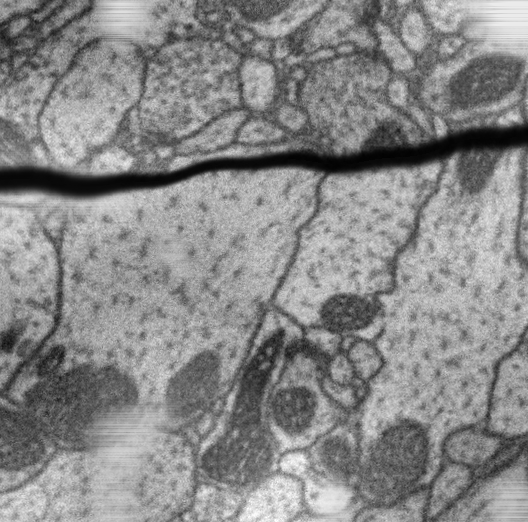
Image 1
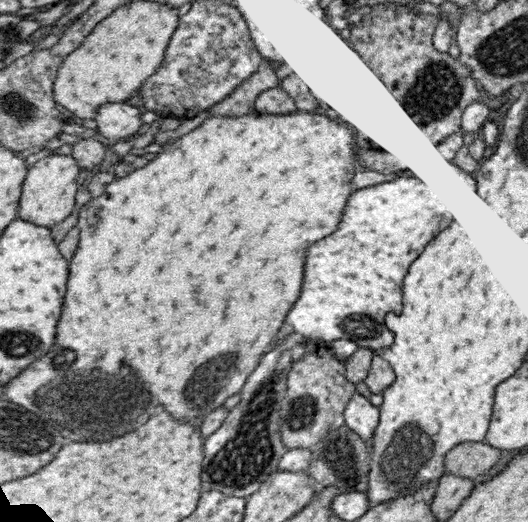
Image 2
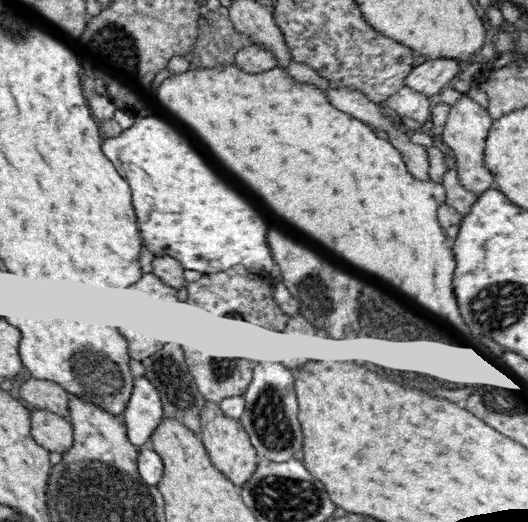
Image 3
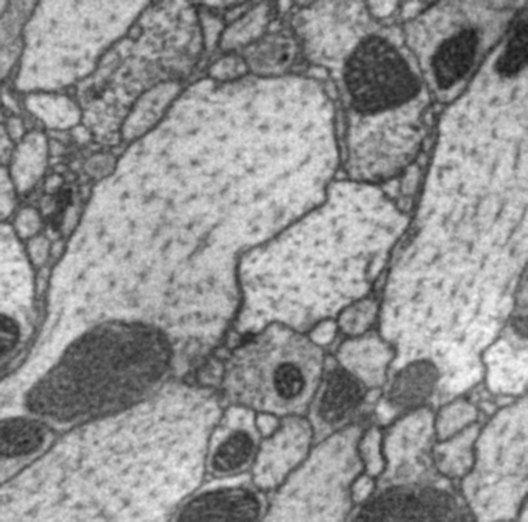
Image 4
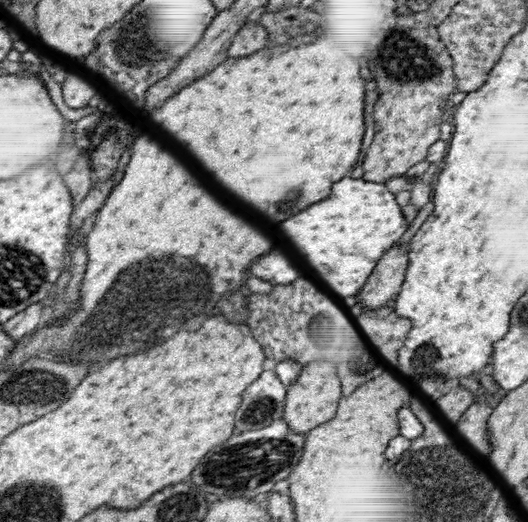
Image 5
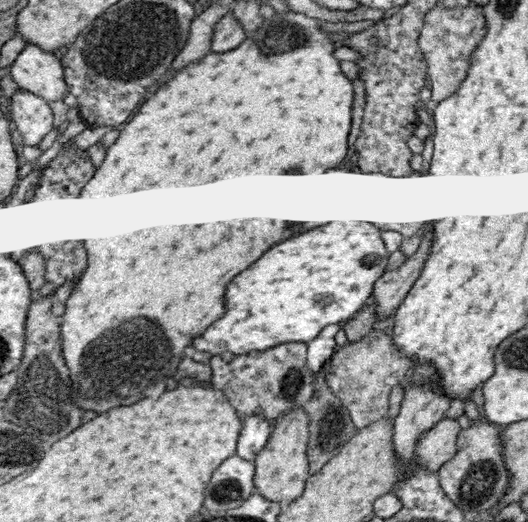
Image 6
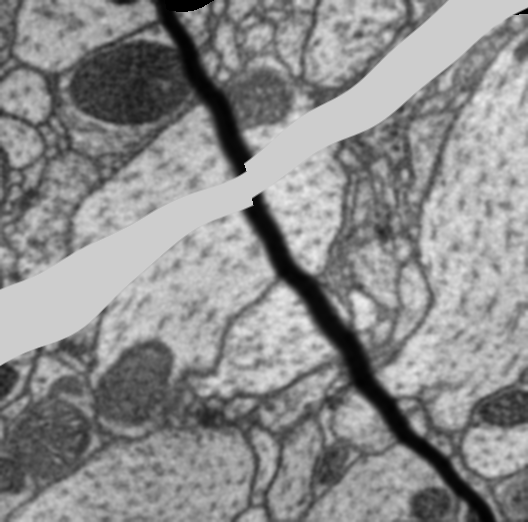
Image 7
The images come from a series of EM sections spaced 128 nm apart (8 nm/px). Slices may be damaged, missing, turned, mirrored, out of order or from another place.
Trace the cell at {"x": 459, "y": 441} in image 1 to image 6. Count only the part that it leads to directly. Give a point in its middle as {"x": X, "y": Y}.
{"x": 440, "y": 446}

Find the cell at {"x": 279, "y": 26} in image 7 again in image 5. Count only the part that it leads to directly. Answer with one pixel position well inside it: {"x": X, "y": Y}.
{"x": 415, "y": 72}

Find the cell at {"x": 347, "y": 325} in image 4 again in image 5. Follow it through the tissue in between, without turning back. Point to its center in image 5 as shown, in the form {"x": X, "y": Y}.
{"x": 387, "y": 280}

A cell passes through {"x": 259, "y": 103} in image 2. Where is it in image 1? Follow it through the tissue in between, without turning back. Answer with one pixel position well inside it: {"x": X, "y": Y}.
{"x": 255, "y": 130}

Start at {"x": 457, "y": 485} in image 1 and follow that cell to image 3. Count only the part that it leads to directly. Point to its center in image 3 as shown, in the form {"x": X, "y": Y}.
{"x": 50, "y": 431}

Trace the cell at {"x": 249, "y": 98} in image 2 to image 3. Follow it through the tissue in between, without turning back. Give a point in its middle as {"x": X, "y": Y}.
{"x": 250, "y": 17}

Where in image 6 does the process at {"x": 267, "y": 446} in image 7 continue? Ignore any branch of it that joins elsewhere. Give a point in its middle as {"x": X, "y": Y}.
{"x": 256, "y": 432}

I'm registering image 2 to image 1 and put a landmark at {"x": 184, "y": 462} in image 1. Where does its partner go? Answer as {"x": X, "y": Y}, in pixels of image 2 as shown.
{"x": 187, "y": 469}

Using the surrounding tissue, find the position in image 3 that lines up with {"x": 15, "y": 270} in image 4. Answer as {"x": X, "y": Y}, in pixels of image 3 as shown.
{"x": 479, "y": 235}

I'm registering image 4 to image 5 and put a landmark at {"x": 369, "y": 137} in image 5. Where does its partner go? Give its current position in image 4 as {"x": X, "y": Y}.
{"x": 351, "y": 146}

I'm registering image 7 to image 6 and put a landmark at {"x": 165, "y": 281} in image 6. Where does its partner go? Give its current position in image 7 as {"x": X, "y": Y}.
{"x": 174, "y": 314}

